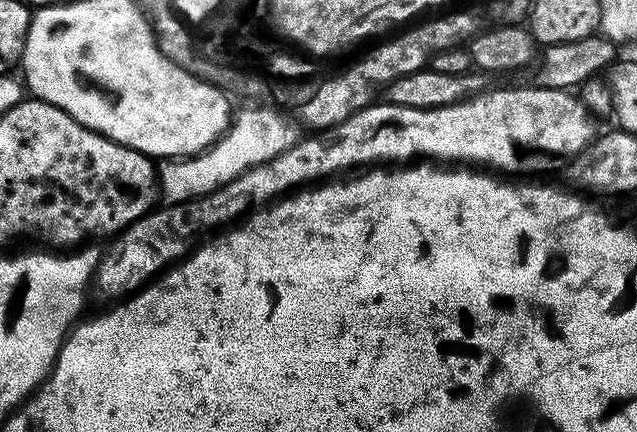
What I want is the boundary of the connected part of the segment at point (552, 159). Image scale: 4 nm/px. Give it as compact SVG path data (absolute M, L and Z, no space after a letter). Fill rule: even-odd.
M526 85L526 87L497 87L494 91L492 91L492 89L486 89L479 92L478 95L472 95L470 99L459 101L455 105L443 105L442 107L436 107L435 109L411 109L407 105L395 105L388 101L374 101L370 103L369 106L359 109L359 113L355 113L351 117L347 117L347 121L343 121L334 127L329 127L326 131L319 131L310 134L308 136L310 139L308 139L308 137L299 139L294 147L287 149L283 153L279 153L279 157L275 157L270 163L260 163L258 167L247 169L242 173L242 175L235 177L235 181L231 181L227 185L223 185L218 189L218 191L212 191L211 194L204 195L198 199L189 199L186 203L171 203L168 205L158 206L156 209L146 213L146 215L141 219L136 219L130 227L125 228L124 231L120 232L120 234L110 242L114 243L111 244L109 248L104 248L102 257L97 263L97 269L93 272L91 283L95 288L95 291L97 287L97 291L101 295L117 295L113 297L125 297L130 293L136 293L154 277L160 276L162 272L172 267L174 263L184 259L194 246L195 240L193 240L193 238L195 238L196 235L203 234L208 227L217 227L213 229L228 228L230 225L244 220L254 209L264 208L266 205L272 204L274 201L288 196L290 193L296 192L298 189L304 188L306 185L317 185L322 181L328 180L330 177L340 176L337 175L340 171L350 170L349 172L352 172L354 169L369 169L374 165L405 165L410 161L417 160L436 161L441 165L480 165L482 168L492 169L497 173L509 173L505 171L553 171L556 167L557 170L563 169L567 164L569 164L569 162L571 162L571 160L583 154L584 151L586 151L598 138L599 130L597 131L596 122L598 122L598 120L595 118L594 113L589 110L588 106L585 105L580 94L574 93L569 89L560 91L559 89L551 89L550 87L534 87L532 85Z

